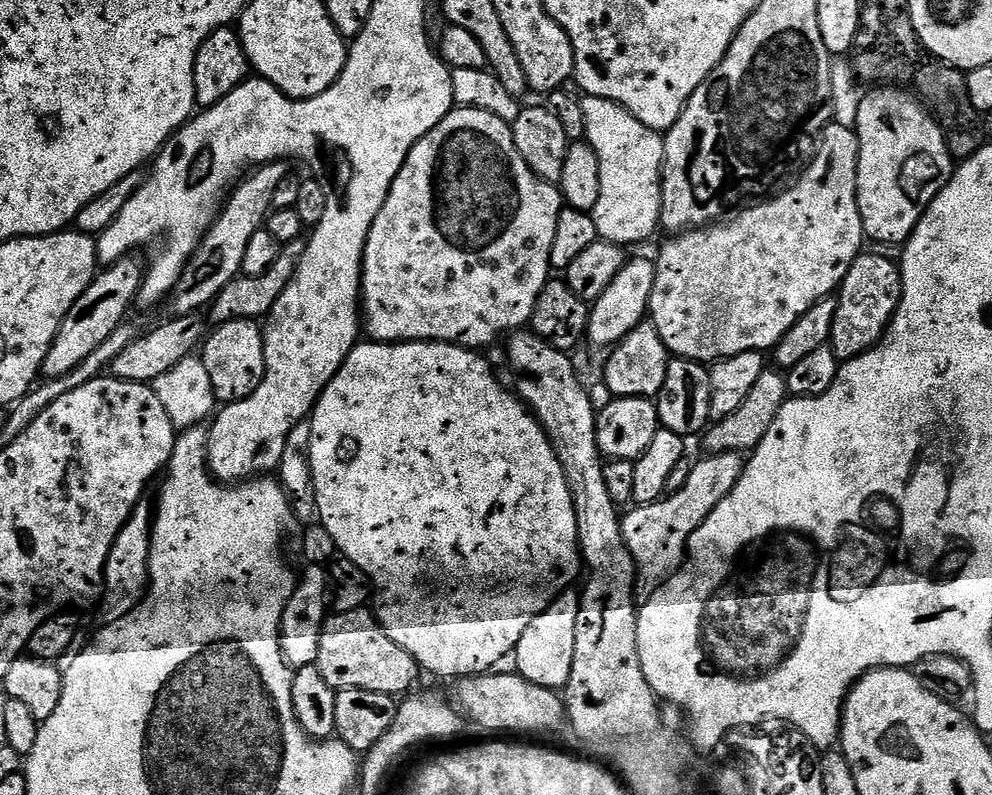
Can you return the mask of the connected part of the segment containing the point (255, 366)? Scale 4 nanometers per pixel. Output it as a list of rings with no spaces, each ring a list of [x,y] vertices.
[[[231,320],[213,327],[210,335],[203,341],[202,359],[206,371],[210,373],[210,386],[214,386],[214,394],[221,405],[233,404],[254,394],[266,370],[261,325],[255,320]]]

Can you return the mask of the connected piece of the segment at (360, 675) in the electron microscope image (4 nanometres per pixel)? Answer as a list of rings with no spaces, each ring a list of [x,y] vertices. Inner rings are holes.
[[[368,610],[336,612],[325,619],[315,665],[332,688],[378,690],[378,694],[397,698],[411,693],[416,679],[422,676],[420,664],[384,632],[375,615]]]

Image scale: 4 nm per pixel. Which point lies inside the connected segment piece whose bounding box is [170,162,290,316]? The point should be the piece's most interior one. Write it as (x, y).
(217, 260)

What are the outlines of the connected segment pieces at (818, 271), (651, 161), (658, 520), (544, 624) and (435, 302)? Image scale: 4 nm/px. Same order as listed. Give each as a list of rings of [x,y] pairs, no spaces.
[[[833,122],[820,133],[816,155],[811,157],[793,188],[785,187],[781,196],[773,195],[748,206],[753,208],[740,210],[745,212],[737,211],[729,224],[717,222],[668,238],[660,253],[654,256],[656,277],[648,316],[673,357],[715,362],[743,352],[767,353],[775,349],[782,334],[786,334],[810,306],[831,297],[839,289],[866,244],[856,201],[859,157],[860,143],[855,131],[849,125],[847,128]]]
[[[581,95],[582,118],[586,118],[586,143],[598,154],[602,191],[592,217],[597,237],[629,246],[651,238],[660,228],[660,178],[664,170],[664,136],[647,128],[634,114],[606,98]]]
[[[713,452],[701,455],[701,457],[700,461],[697,459],[693,463],[690,478],[686,478],[686,486],[682,486],[682,490],[665,495],[652,504],[633,507],[633,512],[625,511],[623,513],[620,529],[624,544],[628,547],[632,561],[636,564],[634,595],[637,601],[643,602],[651,598],[675,572],[680,570],[680,565],[686,559],[688,539],[694,534],[694,530],[698,530],[698,526],[702,526],[702,522],[712,513],[714,506],[718,506],[718,502],[722,502],[722,498],[726,498],[726,494],[730,494],[730,490],[734,490],[738,478],[742,478],[746,460],[741,453]]]
[[[565,590],[549,608],[538,614],[538,618],[534,618],[534,622],[530,622],[530,626],[526,626],[526,634],[518,638],[514,653],[515,671],[522,679],[553,690],[562,690],[568,685],[574,670],[574,634],[578,630],[579,609],[580,592]]]
[[[453,107],[434,130],[430,130],[413,146],[402,170],[390,186],[390,194],[370,226],[368,241],[364,247],[364,275],[362,277],[362,316],[366,321],[366,332],[376,342],[407,342],[410,340],[441,340],[447,344],[460,344],[463,348],[484,350],[500,335],[523,329],[534,314],[534,302],[542,294],[542,286],[550,278],[554,230],[558,230],[558,214],[565,208],[559,187],[539,180],[526,166],[518,146],[514,146],[511,127],[502,118],[477,108]]]

